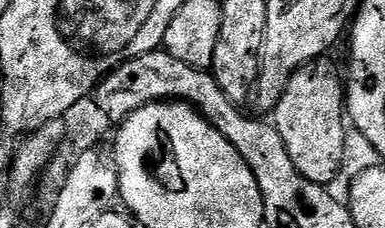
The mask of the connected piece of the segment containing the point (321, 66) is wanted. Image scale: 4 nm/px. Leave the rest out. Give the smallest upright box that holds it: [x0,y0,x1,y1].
[272,56,348,186]

